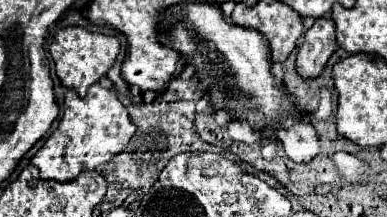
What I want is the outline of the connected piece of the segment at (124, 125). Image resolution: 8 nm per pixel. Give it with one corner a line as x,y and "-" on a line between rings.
94,84
88,90
86,98
80,98
74,90
68,90
64,98
64,114
58,128
46,138
44,146
34,154
30,162
40,170
40,178
70,182
78,178
78,174
96,170
114,154
122,152
134,132
136,126
132,124
128,110
112,90

